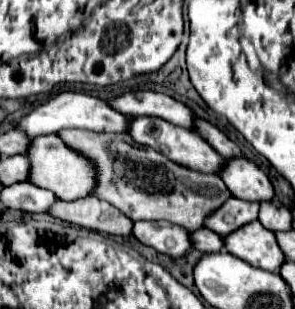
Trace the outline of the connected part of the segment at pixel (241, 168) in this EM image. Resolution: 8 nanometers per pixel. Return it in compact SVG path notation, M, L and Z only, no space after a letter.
M229 158L219 170L219 176L229 186L231 194L243 200L261 202L273 198L273 186L267 174L247 158Z

